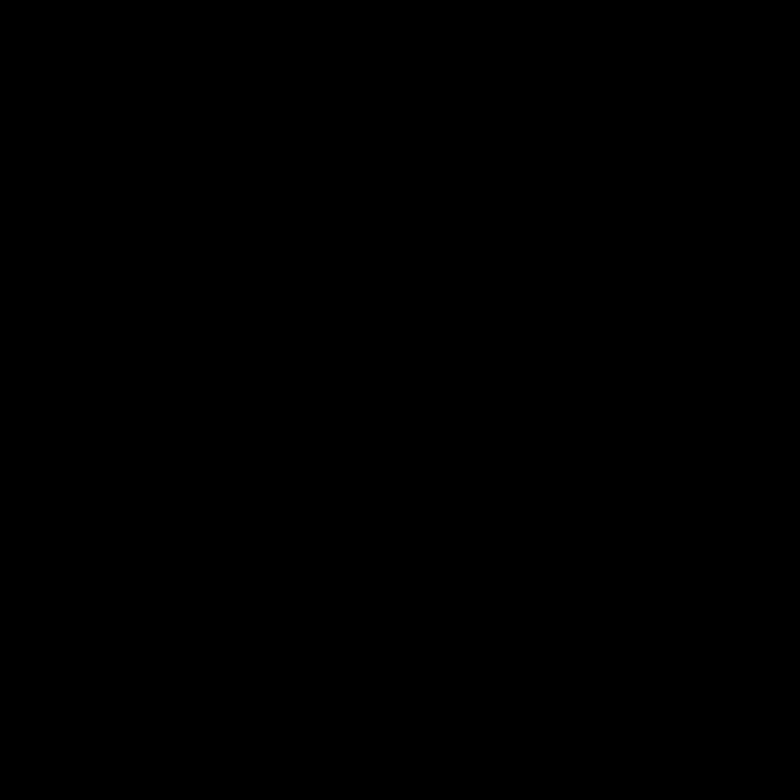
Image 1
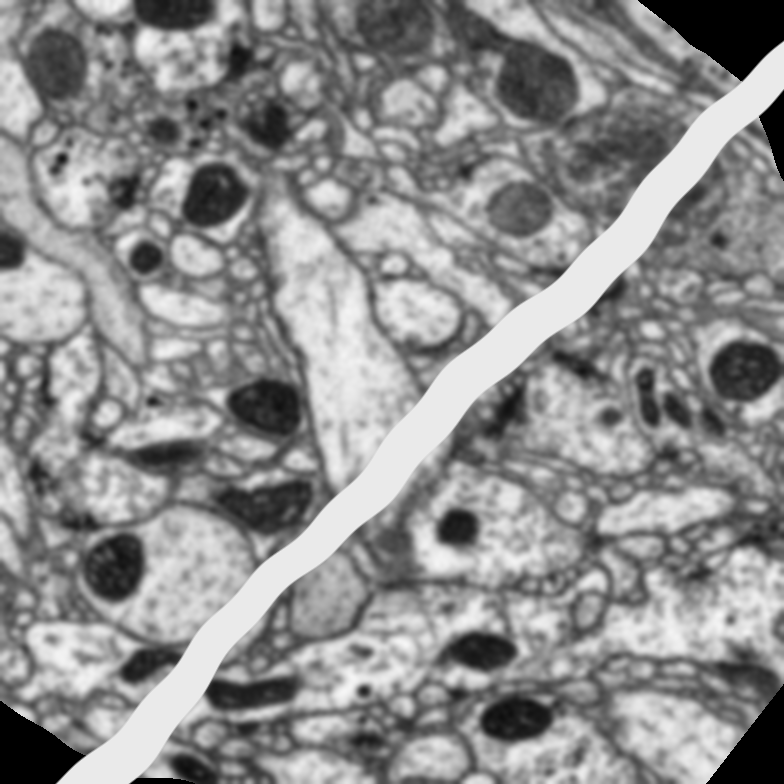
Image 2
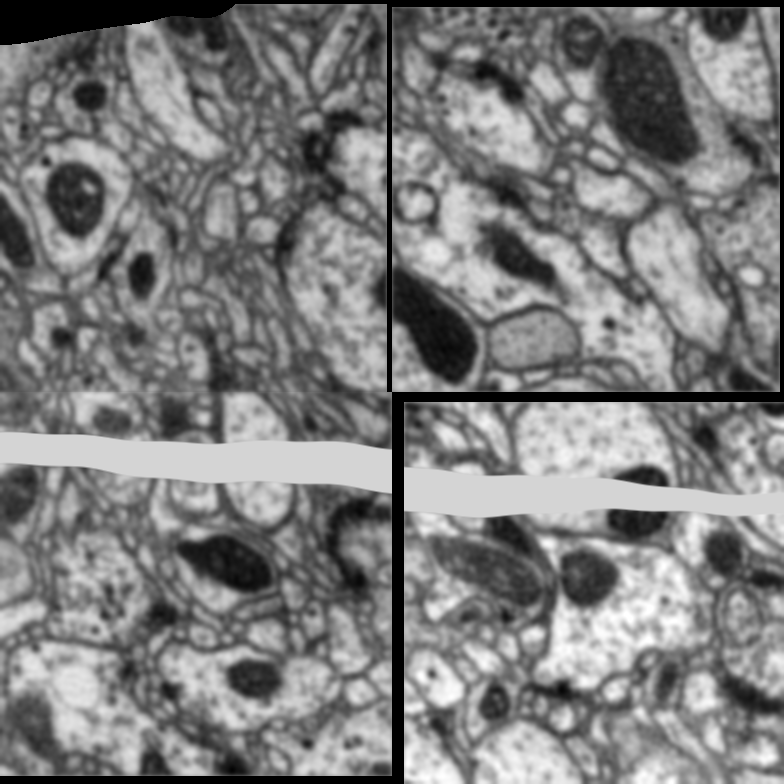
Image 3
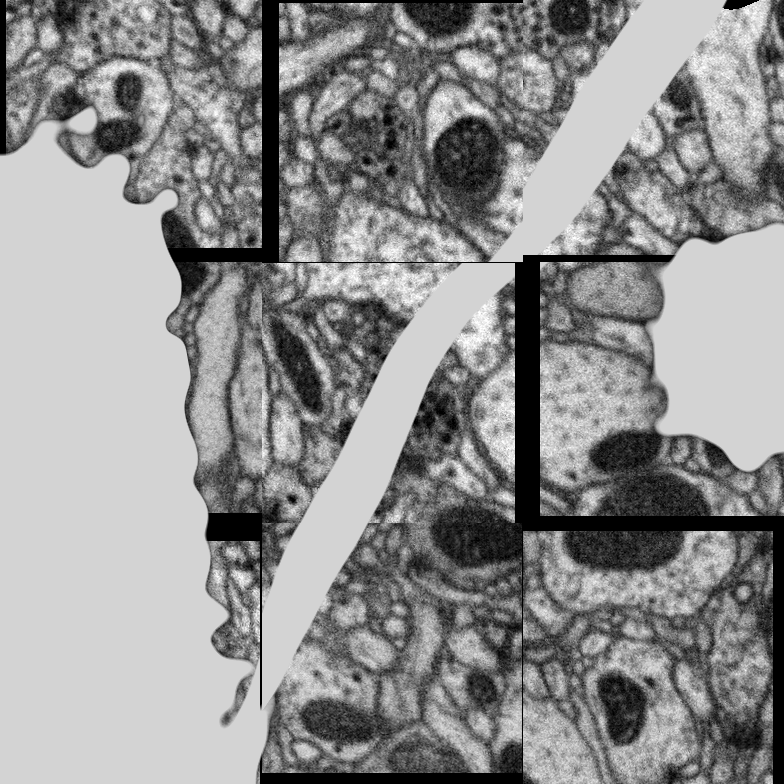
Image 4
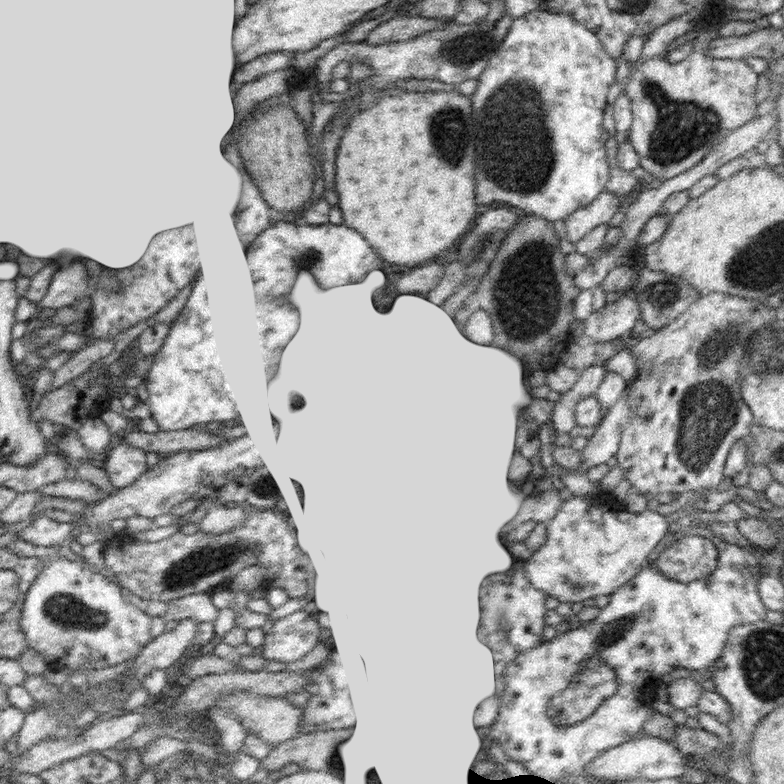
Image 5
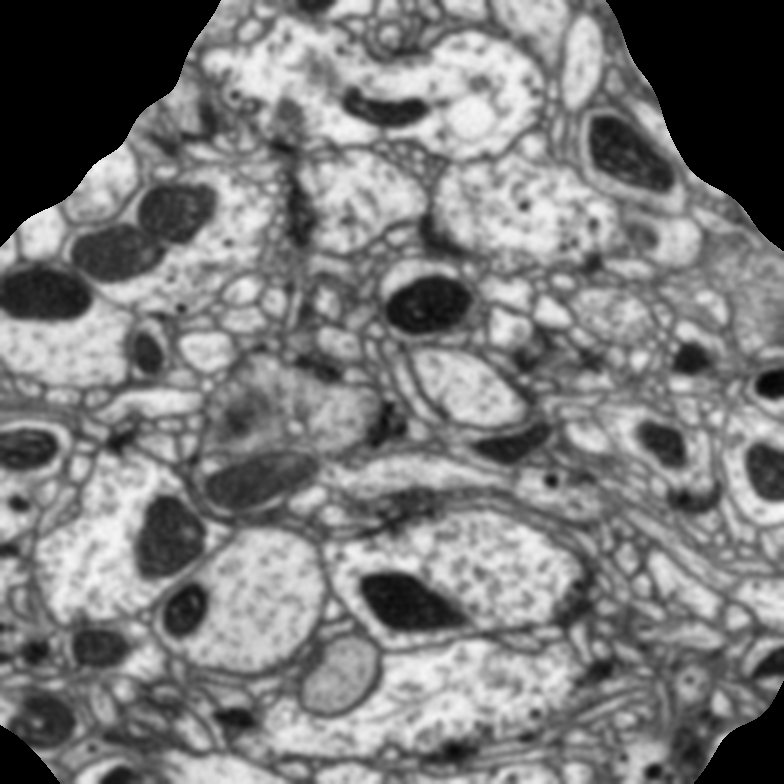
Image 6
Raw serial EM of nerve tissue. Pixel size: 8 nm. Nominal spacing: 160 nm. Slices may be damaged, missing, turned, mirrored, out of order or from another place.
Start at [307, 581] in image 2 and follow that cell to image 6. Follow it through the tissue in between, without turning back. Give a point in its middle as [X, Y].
[348, 670]

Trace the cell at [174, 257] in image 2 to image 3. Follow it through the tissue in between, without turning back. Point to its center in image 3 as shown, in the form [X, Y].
[349, 655]

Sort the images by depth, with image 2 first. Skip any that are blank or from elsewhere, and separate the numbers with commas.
2, 3, 6, 5, 4

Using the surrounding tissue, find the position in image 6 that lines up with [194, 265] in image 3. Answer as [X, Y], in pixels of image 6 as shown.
[643, 500]

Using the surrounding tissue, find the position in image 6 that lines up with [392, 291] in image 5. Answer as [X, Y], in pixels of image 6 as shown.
[347, 515]

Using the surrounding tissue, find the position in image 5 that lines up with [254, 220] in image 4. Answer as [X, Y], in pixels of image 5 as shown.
[207, 482]

